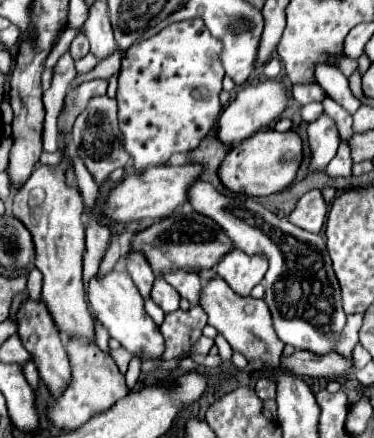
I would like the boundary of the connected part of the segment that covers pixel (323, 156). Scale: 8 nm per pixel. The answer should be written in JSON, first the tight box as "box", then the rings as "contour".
{"box":[308,113,340,171],"contour":[[[322,113],[314,123],[308,125],[308,139],[312,147],[312,161],[310,171],[324,169],[328,161],[336,155],[340,135],[336,123],[328,117],[328,113]]]}

